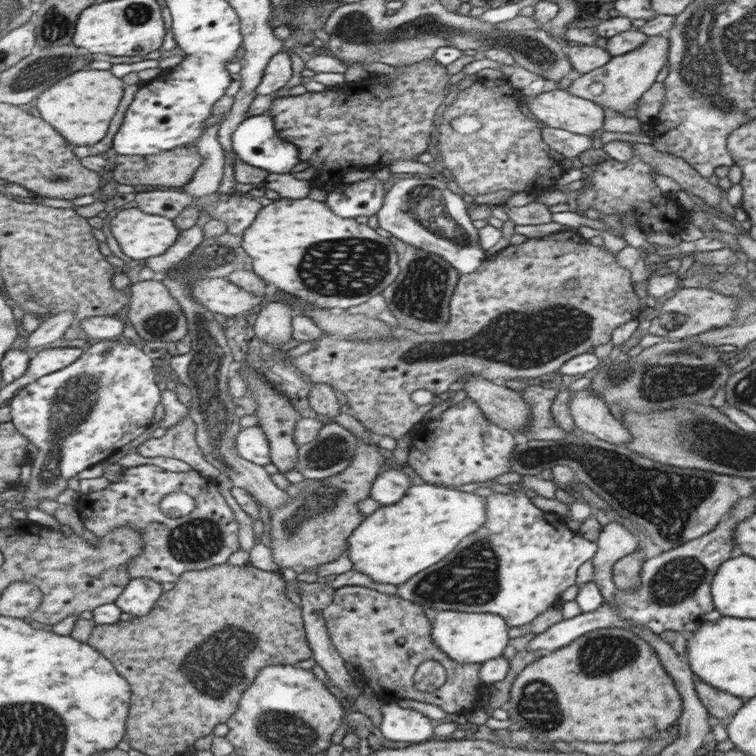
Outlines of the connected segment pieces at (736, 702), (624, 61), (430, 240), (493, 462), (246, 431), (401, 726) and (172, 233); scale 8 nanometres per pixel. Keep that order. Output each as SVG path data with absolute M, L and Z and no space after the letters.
M699 680L693 682L693 688L695 688L699 703L702 704L713 721L727 722L743 704L739 698L725 694L721 690L715 690Z
M666 34L647 36L637 48L610 57L604 66L593 69L589 73L575 75L565 91L590 100L602 109L611 108L619 112L621 116L633 120L637 108L629 108L629 106L635 106L639 102L639 96L653 84L657 72L665 65L665 60L668 58L668 48L669 42Z
M386 167L375 170L373 174L383 183L391 180L391 186L385 193L384 204L375 213L379 228L395 238L401 238L409 246L417 246L429 255L441 256L462 275L479 269L485 260L484 250L480 246L480 230L477 230L477 222L467 217L463 196L455 194L457 187L445 177L393 178L393 173Z
M467 396L443 410L437 420L422 423L407 442L406 463L411 470L424 483L445 486L485 482L509 472L512 453L516 448L513 433L485 418L480 407Z
M250 426L239 430L234 438L236 453L245 460L265 466L270 462L269 444L259 426Z
M381 702L379 732L393 742L423 742L430 740L433 727L429 720L415 710L399 708L397 703Z
M131 207L119 211L110 222L113 237L119 242L123 253L134 260L159 257L169 250L180 234L173 219L163 215L149 214L139 207Z

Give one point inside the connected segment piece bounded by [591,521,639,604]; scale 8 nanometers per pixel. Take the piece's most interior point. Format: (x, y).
(614, 540)

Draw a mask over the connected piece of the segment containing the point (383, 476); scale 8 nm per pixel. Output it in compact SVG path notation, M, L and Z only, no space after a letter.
M405 464L391 465L377 475L372 486L372 499L381 505L391 505L400 501L407 489L413 486L413 478L409 478L409 470Z

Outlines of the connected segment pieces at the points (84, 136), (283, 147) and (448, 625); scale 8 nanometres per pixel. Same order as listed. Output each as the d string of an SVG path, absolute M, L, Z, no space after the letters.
M75 45L69 46L66 77L41 93L33 104L41 117L56 127L70 143L78 147L97 144L107 136L112 126L111 121L117 114L126 89L125 82L113 76L113 72L109 69L88 68L94 59L96 56L89 54L86 49L80 49Z
M269 113L248 117L235 130L232 142L238 160L269 173L289 173L290 169L300 162L298 159L299 148L277 136L276 131L273 130Z
M444 610L438 611L430 620L431 629L429 636L433 644L453 662L461 665L480 664L497 658L505 644L507 644L507 628L505 620L497 614L485 612L475 613L474 611L455 611Z

